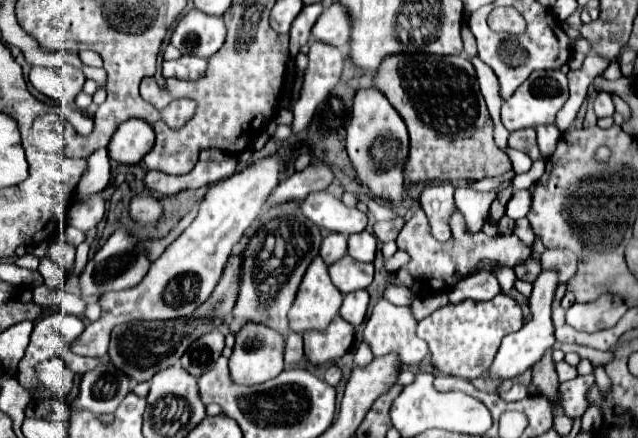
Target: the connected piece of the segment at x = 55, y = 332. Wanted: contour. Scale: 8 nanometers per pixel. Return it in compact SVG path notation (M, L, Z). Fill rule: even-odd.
M63 311L51 313L51 315L43 317L41 321L37 321L35 323L35 329L31 333L31 343L29 343L29 347L25 351L25 357L19 363L17 381L23 387L27 387L27 389L35 387L37 385L37 381L35 381L35 365L39 361L43 361L43 359L49 359L49 357L61 357L67 363L67 367L73 369L73 371L77 371L77 373L87 373L91 369L95 369L101 363L101 359L89 359L89 357L81 357L81 355L71 353L71 343L83 333L83 329L85 329L85 325L83 325L83 321L79 317L69 315L69 313L63 313Z

